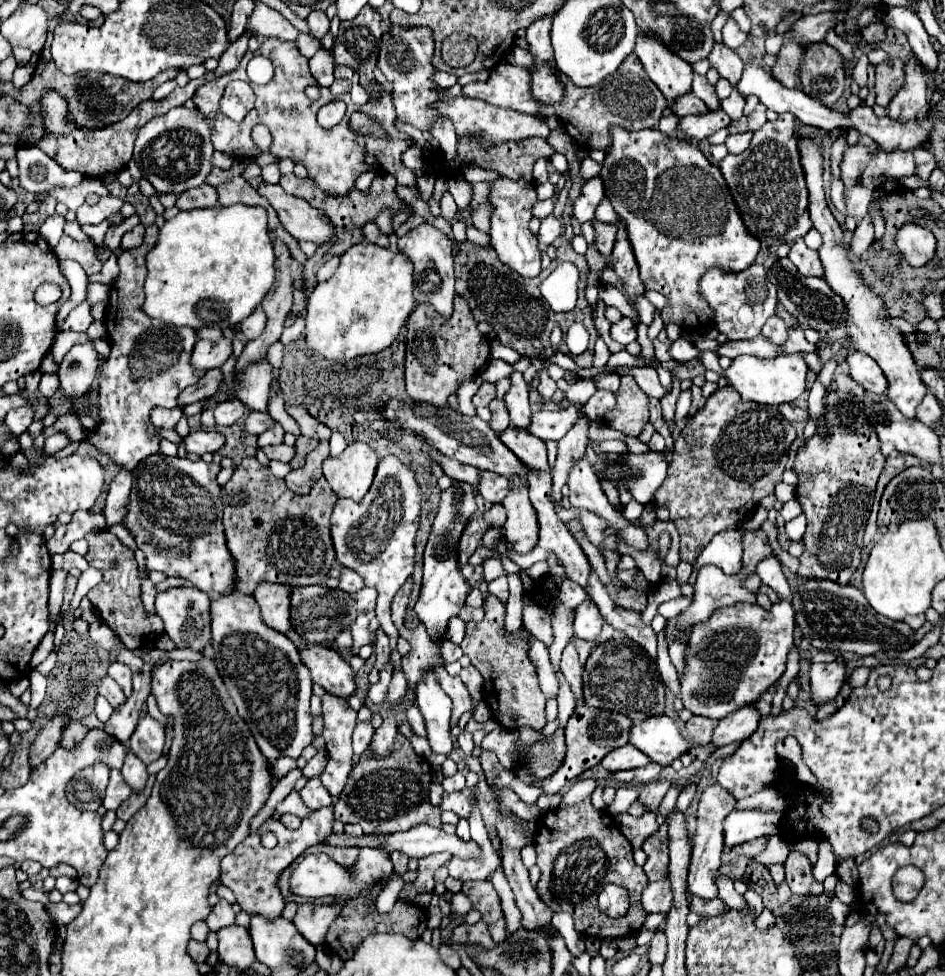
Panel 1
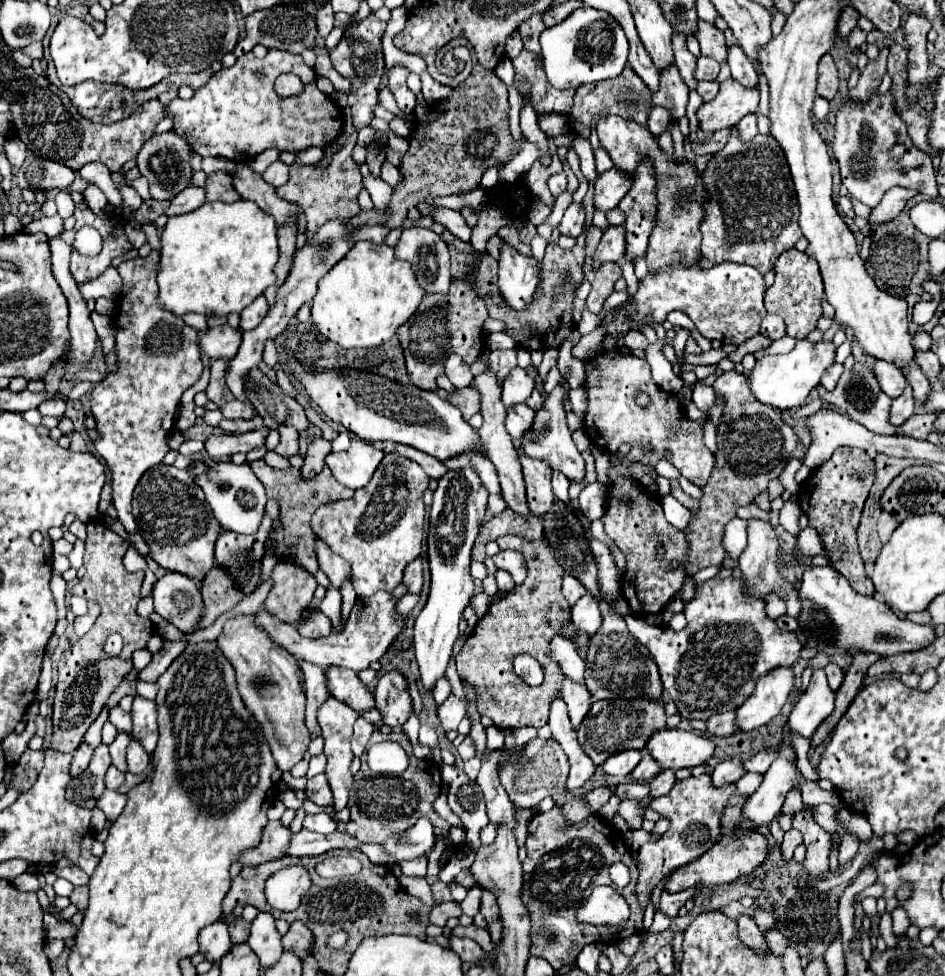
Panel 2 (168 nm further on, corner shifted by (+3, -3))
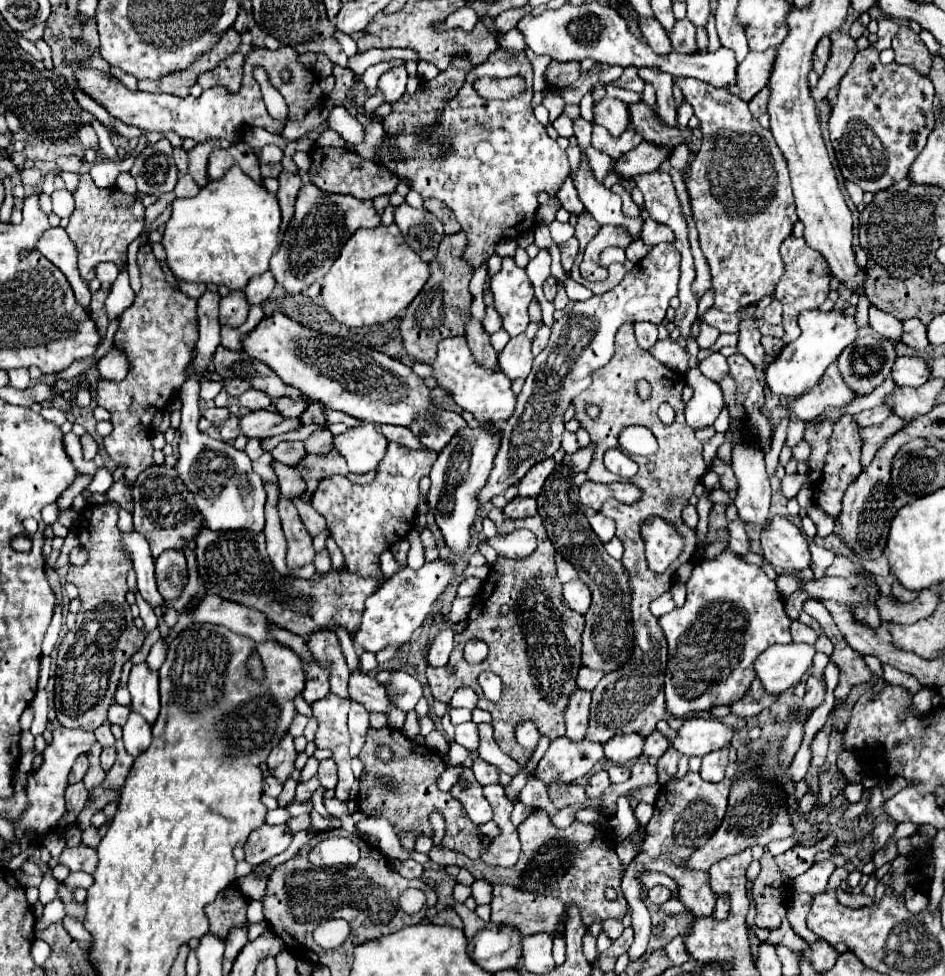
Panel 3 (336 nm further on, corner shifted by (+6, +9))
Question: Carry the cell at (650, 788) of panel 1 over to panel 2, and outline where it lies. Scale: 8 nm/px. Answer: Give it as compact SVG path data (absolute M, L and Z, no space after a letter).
M662 770L662 772L652 780L652 784L650 784L652 790L650 790L650 794L652 794L654 798L660 798L660 796L668 794L674 784L676 784L674 770Z

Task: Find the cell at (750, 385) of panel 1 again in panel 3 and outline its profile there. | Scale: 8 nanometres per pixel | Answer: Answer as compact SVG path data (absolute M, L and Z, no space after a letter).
M803 310L799 314L799 328L801 336L785 344L779 356L775 356L775 360L771 360L763 370L765 384L773 394L797 396L803 394L805 390L811 390L819 382L827 366L835 362L835 358L843 352L843 348L857 338L857 326L853 322L853 316L843 316L841 312L835 310L831 312Z

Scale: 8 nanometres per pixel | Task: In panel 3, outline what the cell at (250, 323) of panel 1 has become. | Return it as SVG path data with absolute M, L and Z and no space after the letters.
M271 272L251 278L245 288L245 296L247 296L249 306L255 306L255 304L261 304L263 300L267 300L269 294L273 292L273 288L275 288L275 280L273 280Z

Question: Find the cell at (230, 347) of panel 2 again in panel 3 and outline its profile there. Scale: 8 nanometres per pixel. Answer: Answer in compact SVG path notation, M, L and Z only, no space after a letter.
M231 292L219 302L219 324L229 328L239 328L241 324L245 324L247 312L249 312L249 304L245 300L245 294Z

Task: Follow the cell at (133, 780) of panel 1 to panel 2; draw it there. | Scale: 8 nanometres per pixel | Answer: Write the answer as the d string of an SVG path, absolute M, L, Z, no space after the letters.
M132 738L132 742L128 744L126 760L128 760L128 772L132 772L132 774L142 774L142 770L146 770L148 762L150 762L150 754L142 748L140 742L136 742L136 740Z

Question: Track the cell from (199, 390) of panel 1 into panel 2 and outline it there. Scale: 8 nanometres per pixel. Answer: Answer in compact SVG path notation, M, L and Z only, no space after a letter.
M214 360L210 366L210 384L206 388L208 400L216 402L218 406L224 406L226 402L234 400L234 394L230 394L226 382L224 382L224 370L226 370L226 362L224 360Z

